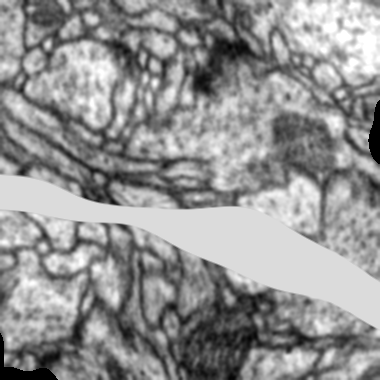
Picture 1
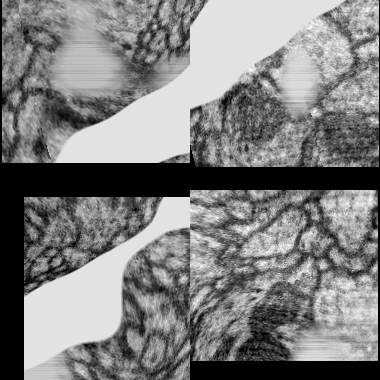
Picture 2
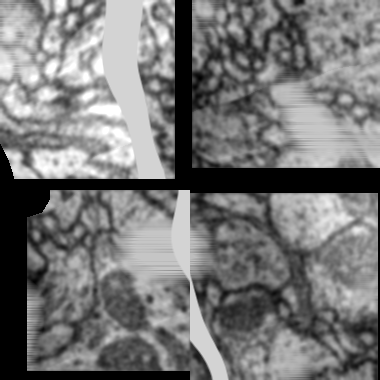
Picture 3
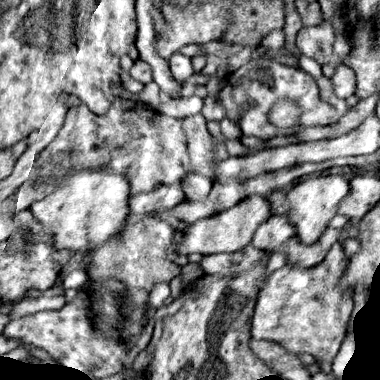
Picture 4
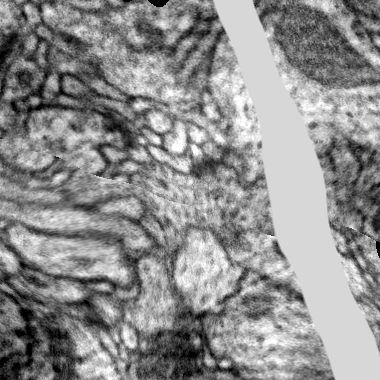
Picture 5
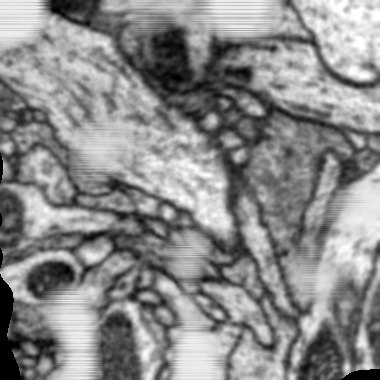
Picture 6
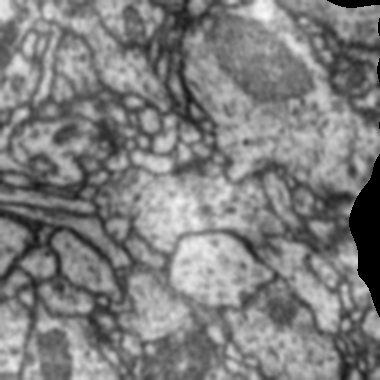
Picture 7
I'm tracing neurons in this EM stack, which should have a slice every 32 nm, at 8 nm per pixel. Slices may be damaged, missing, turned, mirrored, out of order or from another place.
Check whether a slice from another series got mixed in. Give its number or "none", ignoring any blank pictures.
6

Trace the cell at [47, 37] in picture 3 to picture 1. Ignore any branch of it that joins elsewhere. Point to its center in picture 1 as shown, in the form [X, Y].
[34, 62]

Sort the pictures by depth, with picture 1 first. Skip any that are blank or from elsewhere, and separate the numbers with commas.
1, 5, 7, 4, 2, 3

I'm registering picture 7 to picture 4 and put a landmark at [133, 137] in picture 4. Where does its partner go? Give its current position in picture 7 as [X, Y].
[194, 199]

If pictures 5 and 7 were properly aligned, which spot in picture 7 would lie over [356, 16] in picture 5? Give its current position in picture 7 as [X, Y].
[298, 21]

